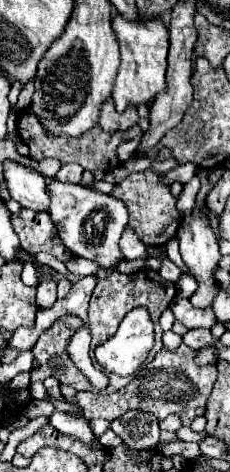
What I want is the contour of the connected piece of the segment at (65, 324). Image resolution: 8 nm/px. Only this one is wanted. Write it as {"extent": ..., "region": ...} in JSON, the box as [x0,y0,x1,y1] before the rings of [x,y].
{"extent":[31,315,93,391],"region":[[[75,315],[59,317],[37,341],[33,347],[33,369],[31,381],[45,381],[47,377],[57,377],[63,385],[85,387],[85,391],[93,391],[89,379],[71,363],[67,347],[77,329],[85,323]]]}

